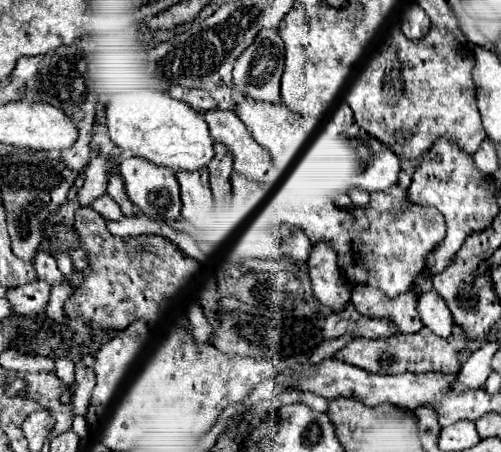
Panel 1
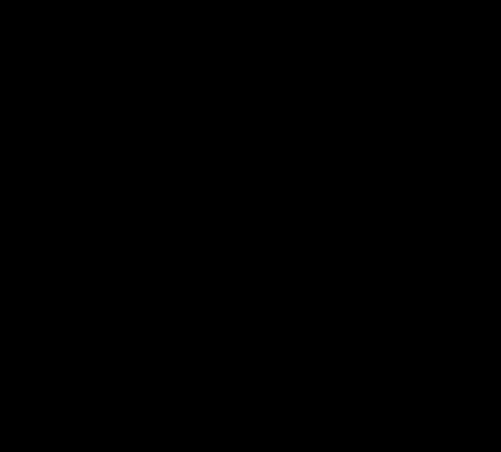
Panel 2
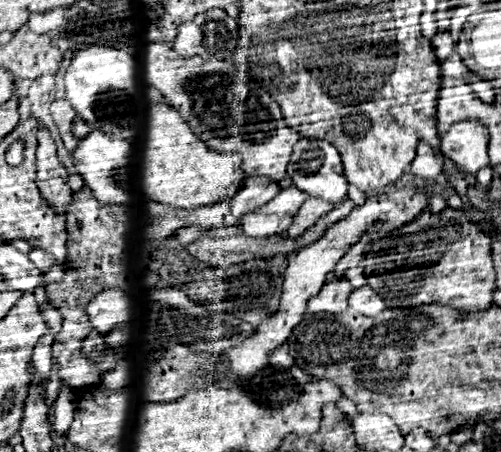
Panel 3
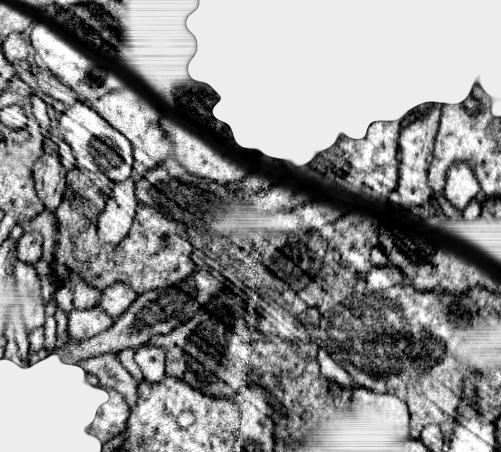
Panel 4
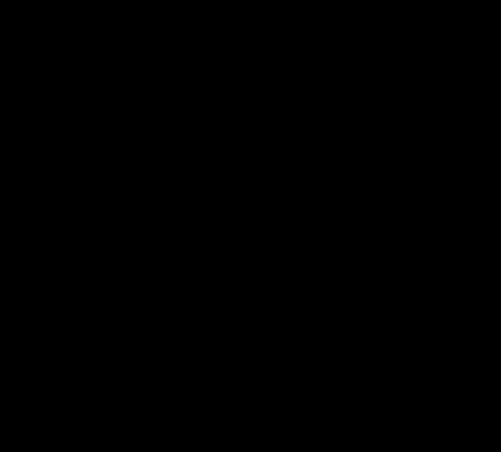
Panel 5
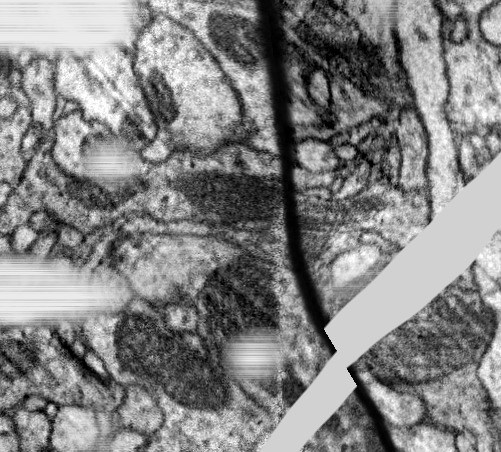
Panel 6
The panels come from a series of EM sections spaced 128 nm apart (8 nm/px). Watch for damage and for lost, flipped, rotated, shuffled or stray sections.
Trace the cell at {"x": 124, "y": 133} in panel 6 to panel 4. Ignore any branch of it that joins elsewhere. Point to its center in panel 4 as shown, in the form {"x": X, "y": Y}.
{"x": 134, "y": 112}

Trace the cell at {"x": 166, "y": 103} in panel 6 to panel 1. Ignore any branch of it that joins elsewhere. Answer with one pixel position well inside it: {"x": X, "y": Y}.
{"x": 387, "y": 246}

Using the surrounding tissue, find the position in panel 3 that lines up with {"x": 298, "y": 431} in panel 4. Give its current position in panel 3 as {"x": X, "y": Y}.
{"x": 276, "y": 438}

